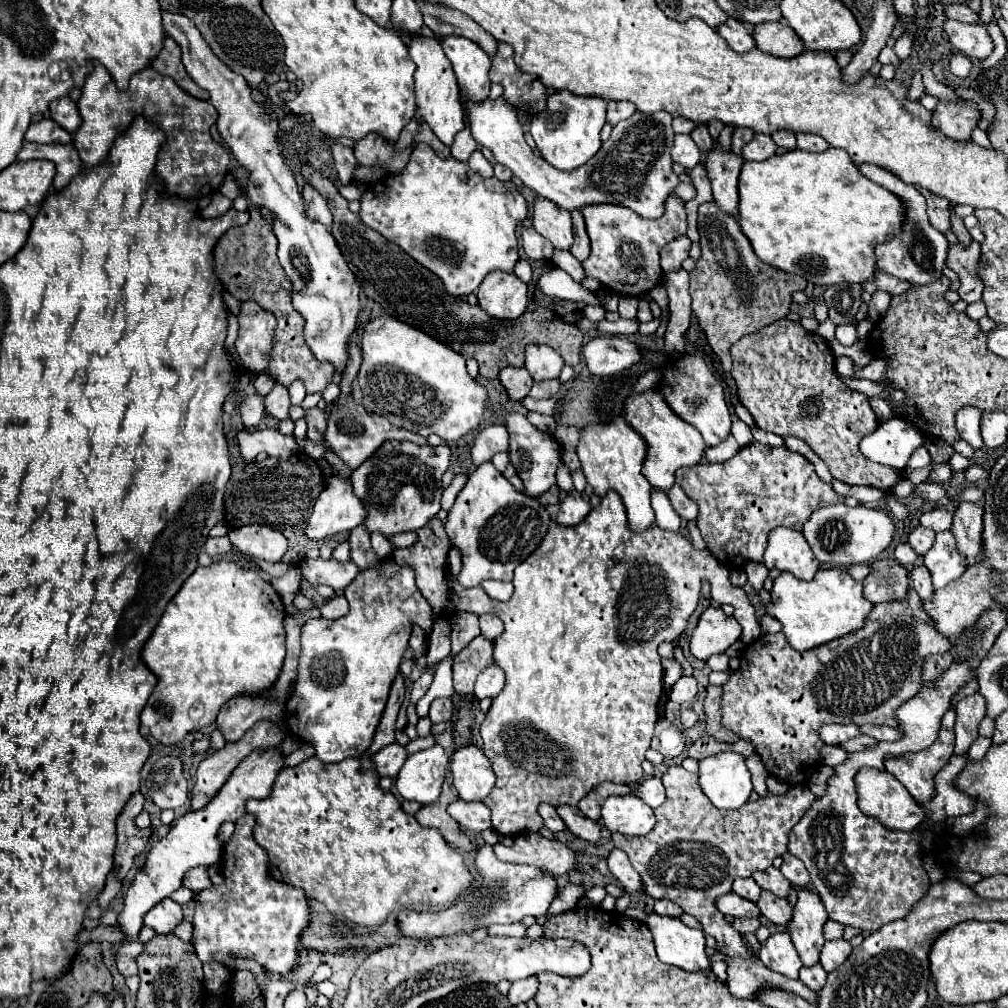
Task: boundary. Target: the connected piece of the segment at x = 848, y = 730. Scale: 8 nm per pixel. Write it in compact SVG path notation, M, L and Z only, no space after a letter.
M850 723L850 725L824 725L820 729L820 739L826 745L840 745L842 741L848 741L856 735L860 735L860 727L854 723Z

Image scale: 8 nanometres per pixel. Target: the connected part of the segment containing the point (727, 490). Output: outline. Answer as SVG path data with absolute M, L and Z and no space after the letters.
M752 441L750 445L742 447L734 457L730 457L730 459L724 461L724 463L716 463L716 465L712 465L712 463L700 463L700 465L694 465L694 467L678 469L678 471L676 471L676 483L684 489L684 493L686 493L690 499L696 501L696 505L698 505L698 519L696 519L696 521L698 521L698 529L700 529L704 541L706 541L708 551L710 551L726 569L740 569L740 567L742 567L744 563L748 563L748 561L758 561L758 563L762 563L762 555L764 555L764 549L766 549L766 545L768 545L768 533L770 533L772 529L776 529L776 527L782 525L782 527L790 527L790 529L802 531L802 525L808 521L808 517L810 517L818 507L822 507L822 505L834 505L834 503L844 503L844 497L838 495L838 493L834 493L834 489L832 489L828 483L824 483L824 481L816 475L814 465L812 465L804 455L800 455L800 453L796 453L796 451L790 451L790 449L786 449L784 445L782 445L782 447L770 447L770 445L762 445L762 443L758 443L758 441Z

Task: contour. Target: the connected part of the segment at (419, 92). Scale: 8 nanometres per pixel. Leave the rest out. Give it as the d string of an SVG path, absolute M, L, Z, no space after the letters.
M412 35L408 43L410 59L416 63L416 101L418 101L418 115L430 125L434 135L446 143L452 145L454 135L466 127L462 103L460 103L460 91L458 83L452 71L452 65L442 49L442 39L438 37L424 37L424 35Z

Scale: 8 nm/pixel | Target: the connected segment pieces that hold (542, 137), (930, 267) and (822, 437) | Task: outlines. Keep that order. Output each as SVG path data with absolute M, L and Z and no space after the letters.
M558 91L550 95L546 111L532 119L530 133L540 149L540 155L560 171L574 171L594 157L600 149L600 129L606 123L604 99L574 95L570 91Z
M860 165L858 167L868 179L876 181L878 185L886 187L888 191L892 191L894 195L898 195L906 205L908 205L908 223L906 223L906 231L902 231L900 237L890 237L890 241L878 245L874 251L876 251L876 267L902 279L902 281L908 281L910 285L928 285L932 281L936 281L938 277L942 277L942 267L946 263L946 257L948 257L948 239L938 233L938 229L934 229L928 221L928 215L926 215L926 201L924 197L916 191L914 185L908 185L900 179L894 177L894 173L882 169L882 167L876 167L876 165Z
M780 319L780 321L764 327L762 331L746 335L740 341L736 341L730 349L730 355L734 359L732 377L736 379L736 385L738 385L738 399L750 411L750 415L754 417L754 421L760 429L772 431L780 437L786 437L790 433L794 437L804 439L812 447L812 451L828 465L832 477L838 481L844 481L848 485L870 485L870 487L876 487L876 489L888 493L888 491L892 491L892 487L898 481L904 479L902 471L874 463L862 455L862 451L858 447L860 441L868 433L876 431L880 423L870 407L868 397L860 391L852 391L838 377L838 373L834 369L836 357L832 355L832 349L824 337L820 337L818 333L806 331L796 321Z

